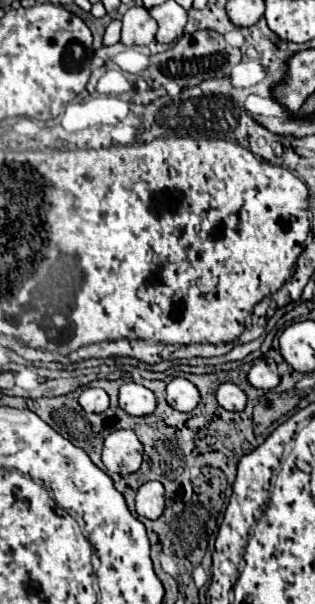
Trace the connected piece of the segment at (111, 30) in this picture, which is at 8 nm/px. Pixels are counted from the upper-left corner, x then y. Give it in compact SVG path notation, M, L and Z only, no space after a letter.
M112 21L108 27L106 27L106 33L104 33L104 45L114 45L120 41L120 21Z

